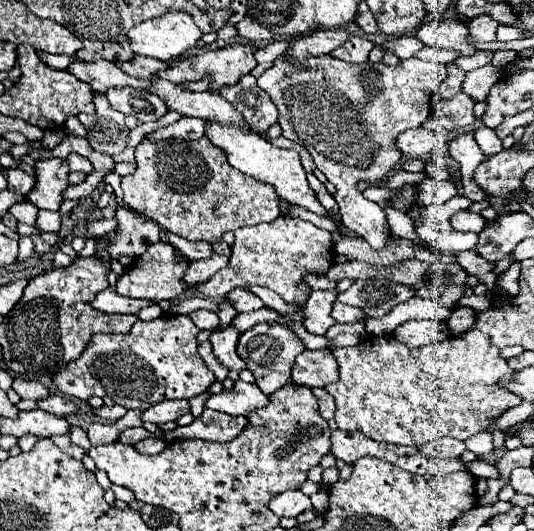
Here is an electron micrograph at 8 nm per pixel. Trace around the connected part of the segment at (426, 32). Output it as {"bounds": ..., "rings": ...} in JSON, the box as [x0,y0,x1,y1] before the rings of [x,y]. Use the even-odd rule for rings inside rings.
{"bounds":[416,17,476,57],"rings":[[[442,17],[422,23],[416,29],[416,37],[430,47],[454,49],[460,57],[470,57],[476,53],[476,47],[468,41],[468,27],[454,17]]]}

